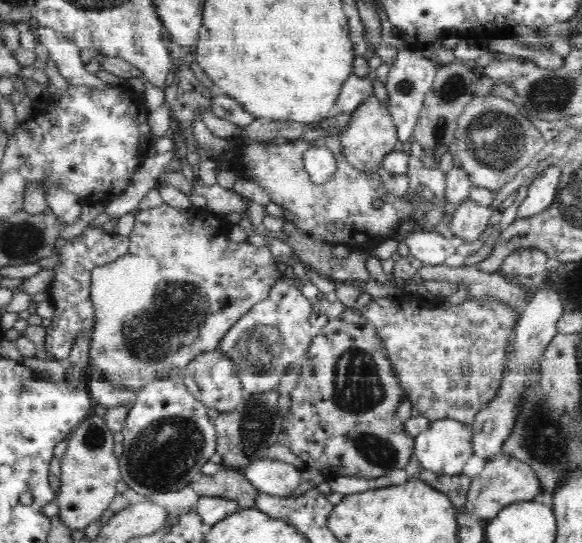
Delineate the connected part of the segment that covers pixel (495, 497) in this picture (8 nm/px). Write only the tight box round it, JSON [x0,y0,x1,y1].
[465,454,542,520]

